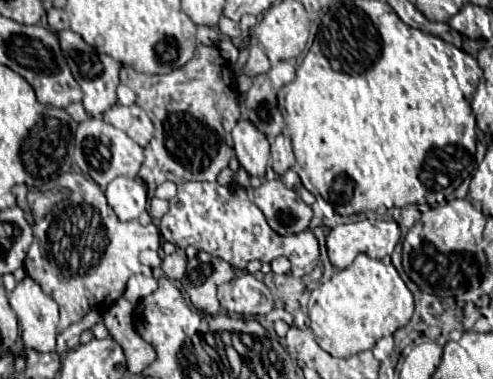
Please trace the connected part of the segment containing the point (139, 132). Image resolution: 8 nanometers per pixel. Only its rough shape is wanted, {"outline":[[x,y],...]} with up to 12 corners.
{"outline":[[115,104],[103,120],[139,146],[153,138],[153,122],[137,104]]}

